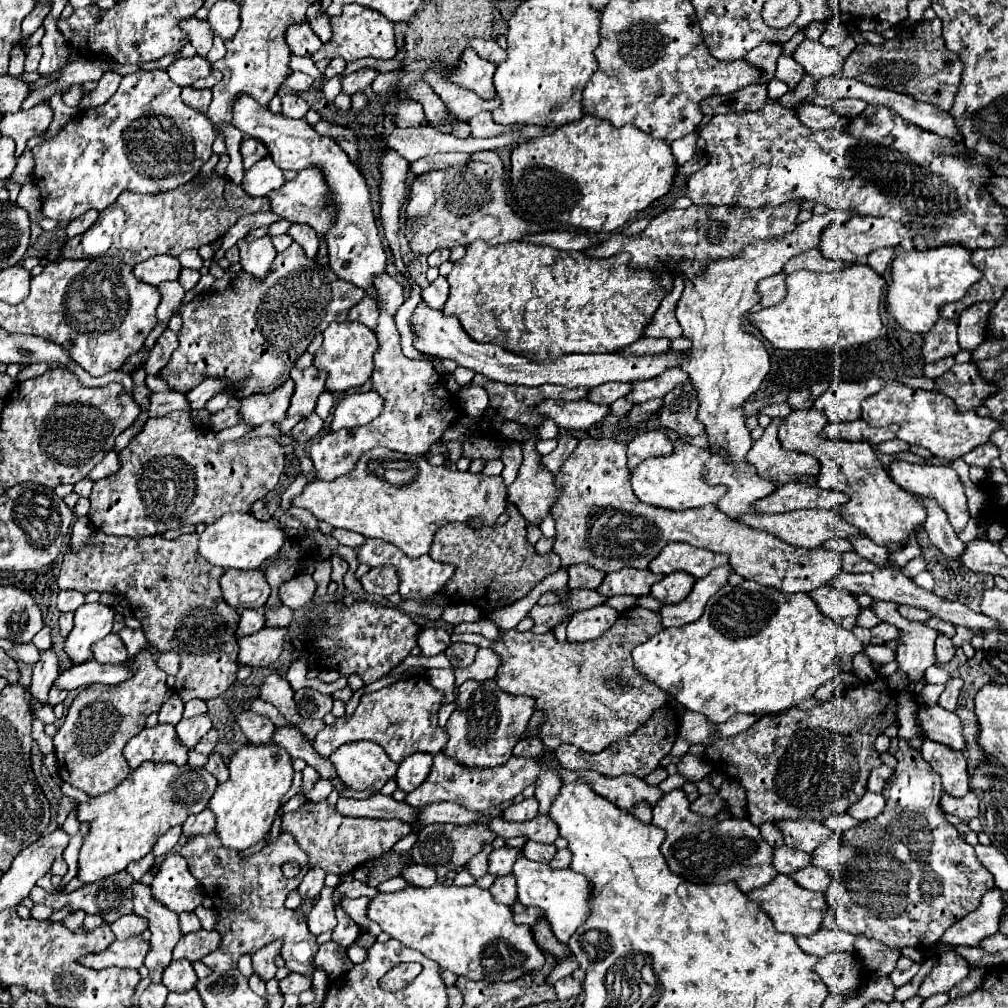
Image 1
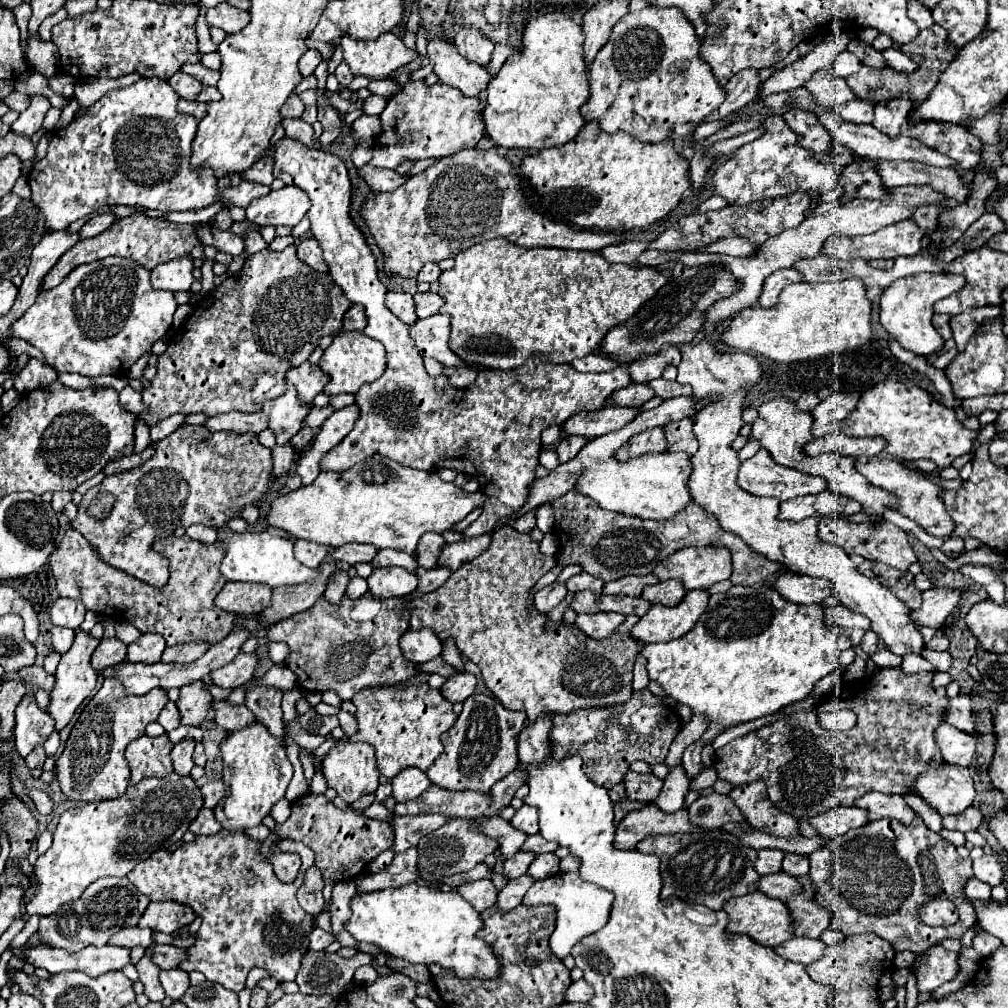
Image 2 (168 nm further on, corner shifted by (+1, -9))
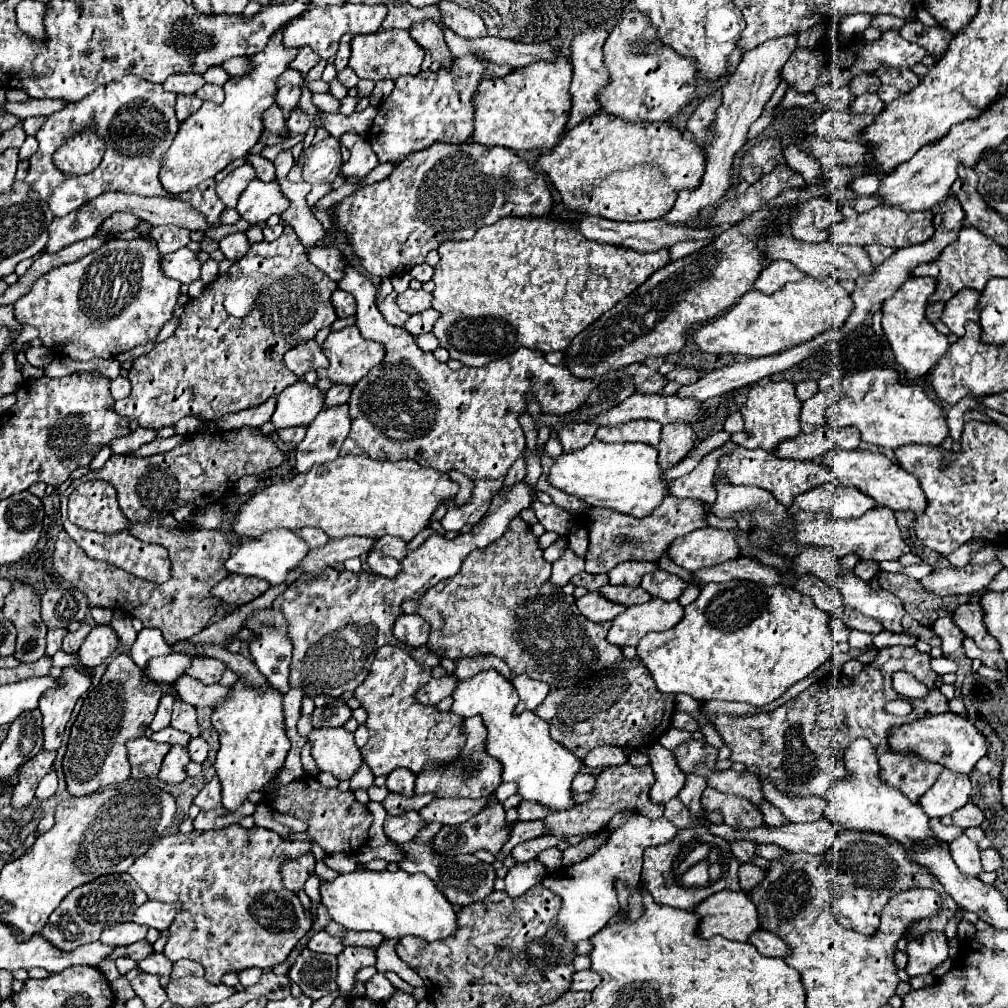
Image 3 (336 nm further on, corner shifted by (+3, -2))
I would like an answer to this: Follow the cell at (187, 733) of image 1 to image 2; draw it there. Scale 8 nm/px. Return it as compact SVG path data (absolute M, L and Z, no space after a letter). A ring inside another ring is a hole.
M177 743L171 751L171 761L173 761L173 771L177 775L189 775L189 771L193 769L193 759L191 759L191 753L193 753L193 747L195 743Z

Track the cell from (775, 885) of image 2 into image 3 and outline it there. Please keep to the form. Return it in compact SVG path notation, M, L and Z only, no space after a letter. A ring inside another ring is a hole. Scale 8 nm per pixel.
M741 864L739 880L741 880L741 888L743 890L755 888L763 878L765 878L765 870L763 868L759 868L755 864Z

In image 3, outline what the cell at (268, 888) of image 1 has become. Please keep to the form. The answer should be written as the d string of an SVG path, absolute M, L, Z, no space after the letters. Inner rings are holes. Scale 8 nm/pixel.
M239 824L197 832L189 836L171 834L159 838L135 864L127 870L133 880L145 890L151 900L159 902L183 902L179 920L173 922L169 930L163 954L177 962L181 958L195 960L205 968L205 980L211 984L221 984L221 978L229 972L241 972L245 968L273 968L285 962L295 944L307 934L313 924L313 914L305 910L299 898L283 886L281 864L289 860L299 860L301 854L311 852L311 842L285 842L281 836L267 828L243 828Z

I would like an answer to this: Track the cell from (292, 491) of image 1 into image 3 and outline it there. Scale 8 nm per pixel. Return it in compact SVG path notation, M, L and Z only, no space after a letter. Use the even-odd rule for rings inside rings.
M349 406L325 408L307 426L305 438L297 444L295 468L297 472L307 472L315 464L331 462L339 456L339 448L347 438L351 428Z

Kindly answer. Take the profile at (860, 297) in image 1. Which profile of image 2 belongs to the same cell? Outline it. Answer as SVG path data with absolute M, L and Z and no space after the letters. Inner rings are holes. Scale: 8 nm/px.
M845 279L833 283L795 283L781 291L779 303L771 309L749 307L733 317L729 329L721 335L721 341L733 349L761 353L773 361L803 361L852 351L871 339L871 303L865 297L865 285L859 279Z

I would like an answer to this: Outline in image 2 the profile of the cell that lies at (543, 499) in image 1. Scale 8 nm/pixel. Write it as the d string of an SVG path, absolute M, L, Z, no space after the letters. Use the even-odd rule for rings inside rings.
M283 137L275 147L269 149L271 157L275 159L275 169L273 175L275 179L285 181L287 185L295 185L301 191L305 191L311 199L311 231L315 239L319 241L325 261L329 265L329 275L333 281L343 289L345 297L351 303L361 303L365 307L367 315L367 327L365 335L371 339L377 339L385 345L387 351L387 369L385 373L359 389L355 395L355 403L359 407L359 419L353 427L353 431L331 451L331 455L323 457L321 471L347 471L355 463L359 463L365 457L371 455L383 455L389 457L401 465L407 467L429 467L431 471L439 471L443 467L453 469L457 473L471 475L479 481L481 491L487 495L487 501L483 505L481 517L465 529L465 537L477 537L483 533L489 533L501 517L509 517L519 507L527 501L527 491L529 485L535 479L535 467L539 465L539 451L541 451L541 431L551 427L551 425L563 425L569 417L581 413L581 411L593 411L605 403L605 399L621 389L631 385L629 371L627 367L615 367L613 371L607 373L577 373L571 365L557 365L547 361L541 353L529 357L523 367L517 369L507 369L507 371L495 371L495 369L485 369L479 371L479 377L473 385L465 389L455 389L445 375L441 377L431 377L425 367L423 367L423 357L415 349L415 343L409 337L409 327L401 323L387 307L385 307L385 285L379 281L377 275L377 265L375 257L365 243L363 233L353 225L349 217L349 205L351 205L351 181L345 169L345 163L323 149L311 149L303 147L301 143L295 143L293 139Z

